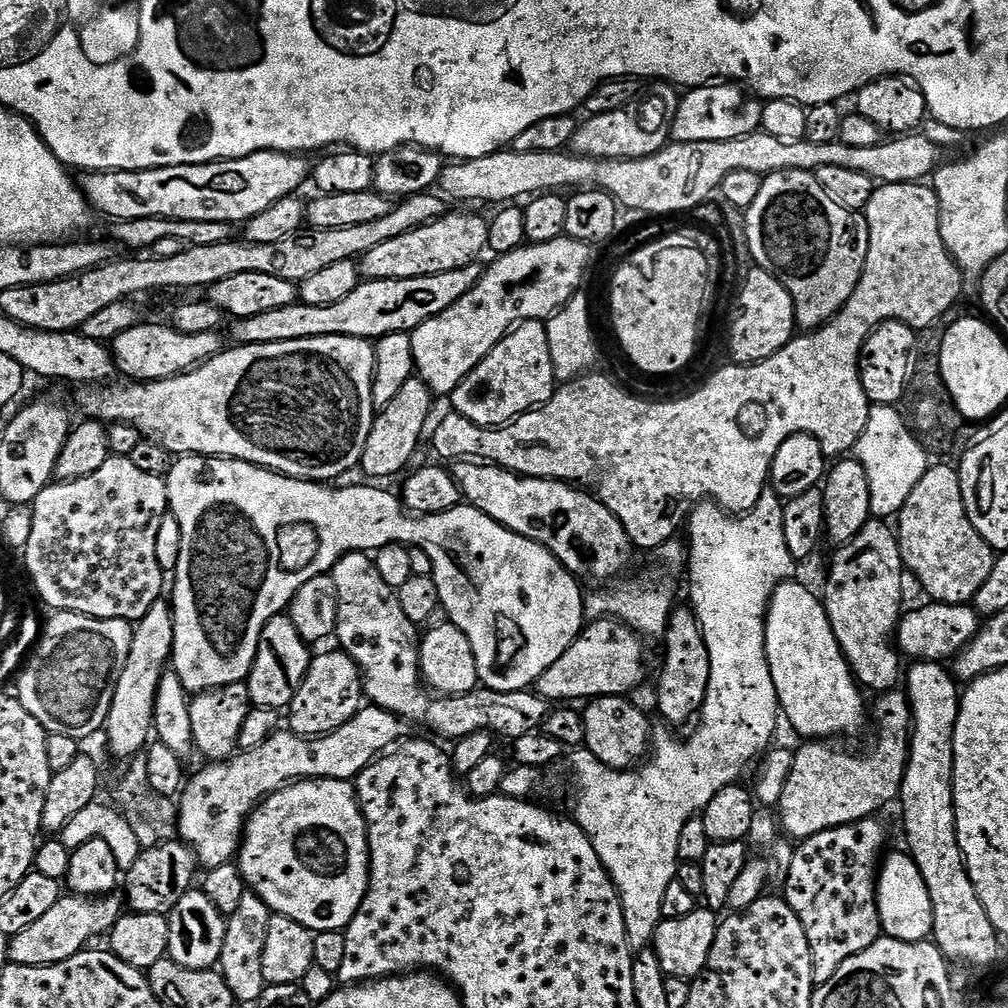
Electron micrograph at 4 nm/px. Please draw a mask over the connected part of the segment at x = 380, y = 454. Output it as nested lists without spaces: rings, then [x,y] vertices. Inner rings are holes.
[[[419,378],[408,380],[406,386],[398,390],[394,402],[390,402],[390,406],[375,413],[370,426],[370,438],[366,438],[366,450],[362,450],[359,471],[362,470],[366,475],[373,476],[376,479],[373,481],[376,482],[384,482],[387,476],[399,477],[409,467],[407,464],[411,462],[420,439],[423,436],[425,439],[426,429],[429,427],[428,415],[432,412],[432,400],[434,401],[434,393]]]

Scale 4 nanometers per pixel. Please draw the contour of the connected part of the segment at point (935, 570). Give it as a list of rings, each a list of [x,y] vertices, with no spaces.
[[[933,463],[926,474],[922,474],[922,482],[914,486],[910,498],[906,498],[898,513],[900,525],[895,525],[894,531],[900,542],[905,569],[916,575],[929,601],[968,604],[975,601],[978,590],[986,578],[990,578],[997,553],[982,538],[982,534],[974,530],[962,498],[960,473],[948,464],[951,463]]]

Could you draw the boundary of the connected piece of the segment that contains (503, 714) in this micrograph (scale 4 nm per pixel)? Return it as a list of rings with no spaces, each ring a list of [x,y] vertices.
[[[347,552],[331,570],[331,578],[336,587],[336,631],[335,639],[340,639],[339,647],[360,667],[362,692],[375,707],[393,712],[405,722],[413,725],[425,724],[432,732],[445,736],[448,742],[466,738],[466,734],[491,732],[493,737],[505,736],[508,742],[522,738],[522,734],[541,731],[544,719],[550,711],[549,701],[543,700],[535,690],[503,692],[477,686],[474,691],[461,696],[436,694],[431,696],[420,674],[420,640],[418,625],[406,618],[402,611],[397,589],[386,586],[376,569],[375,559],[367,552]]]

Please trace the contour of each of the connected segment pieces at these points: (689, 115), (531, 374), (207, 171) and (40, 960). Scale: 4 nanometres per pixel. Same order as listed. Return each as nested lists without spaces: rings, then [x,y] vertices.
[[[739,83],[702,84],[681,95],[678,114],[674,114],[672,140],[678,144],[682,142],[730,142],[730,138],[742,138],[746,134],[754,134],[761,131],[763,109],[764,104]]]
[[[521,320],[496,343],[486,358],[482,358],[482,362],[478,362],[478,366],[474,366],[474,370],[470,370],[470,374],[453,390],[450,403],[462,418],[470,418],[470,422],[483,428],[499,428],[542,404],[548,404],[557,387],[547,323]]]
[[[255,152],[237,160],[216,160],[213,164],[183,164],[151,168],[141,172],[84,172],[78,183],[89,205],[97,213],[109,216],[112,222],[137,220],[138,218],[166,218],[190,222],[226,222],[233,226],[243,225],[251,216],[262,214],[284,196],[299,193],[304,180],[309,179],[310,164],[303,155],[291,152]]]
[[[71,894],[61,895],[50,911],[38,918],[38,922],[11,936],[8,941],[9,961],[22,966],[46,966],[78,955],[91,945],[88,943],[95,936],[103,937],[115,926],[122,914],[120,904],[122,906],[121,897],[116,894],[96,899]]]

